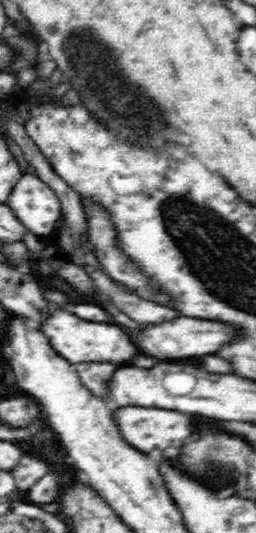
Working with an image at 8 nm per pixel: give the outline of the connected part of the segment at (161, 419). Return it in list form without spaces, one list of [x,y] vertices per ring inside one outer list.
[[[120,407],[114,413],[118,421],[118,429],[122,436],[133,448],[140,449],[144,453],[150,453],[154,449],[164,451],[168,447],[182,447],[188,437],[192,435],[192,419],[188,415],[182,415],[178,411],[166,411],[166,409],[150,409],[150,407]]]

